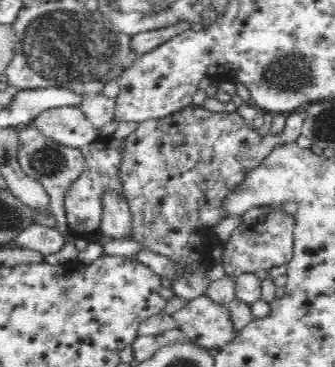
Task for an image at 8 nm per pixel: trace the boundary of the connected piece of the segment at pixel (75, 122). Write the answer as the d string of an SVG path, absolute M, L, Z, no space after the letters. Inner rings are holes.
M79 106L47 109L31 123L47 140L67 148L82 148L97 139L98 131Z

